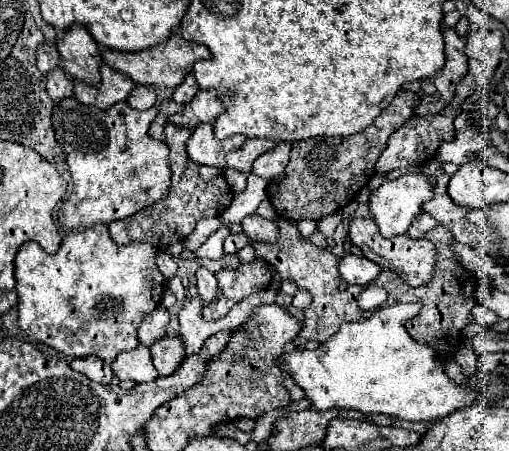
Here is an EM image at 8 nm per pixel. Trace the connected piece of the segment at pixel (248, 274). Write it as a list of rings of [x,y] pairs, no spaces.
[[[257,257],[251,263],[239,263],[235,269],[219,269],[215,273],[219,283],[219,295],[211,301],[211,305],[203,307],[203,319],[217,321],[225,317],[233,305],[237,305],[251,293],[267,289],[271,285],[271,275],[271,267],[261,257]]]

